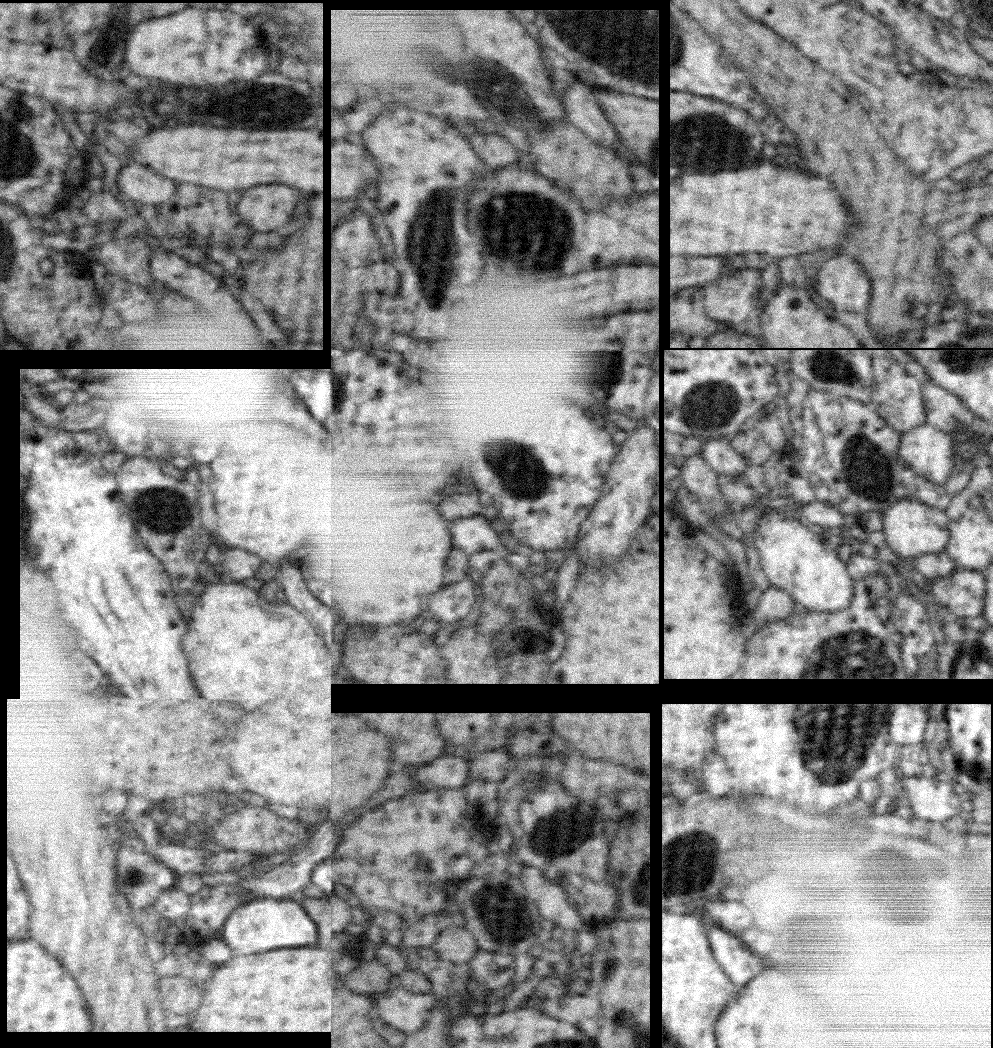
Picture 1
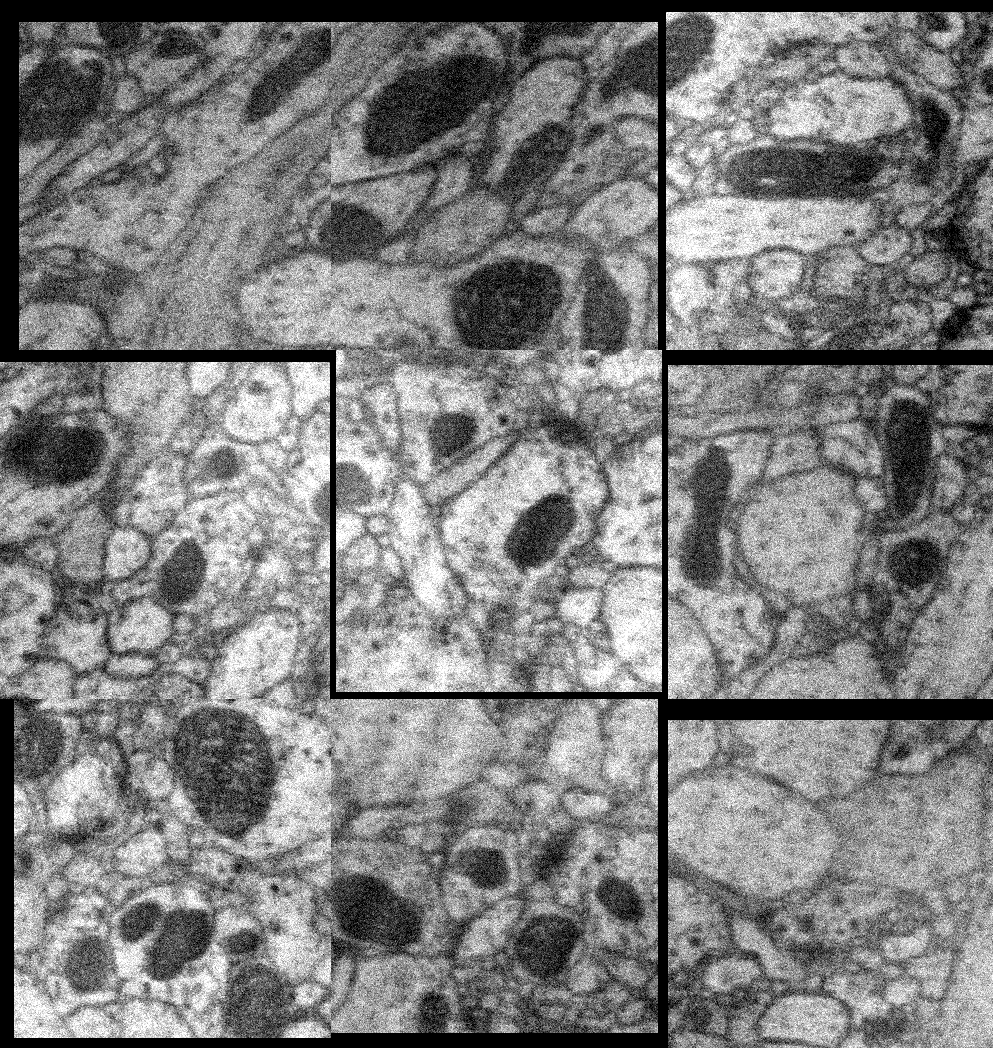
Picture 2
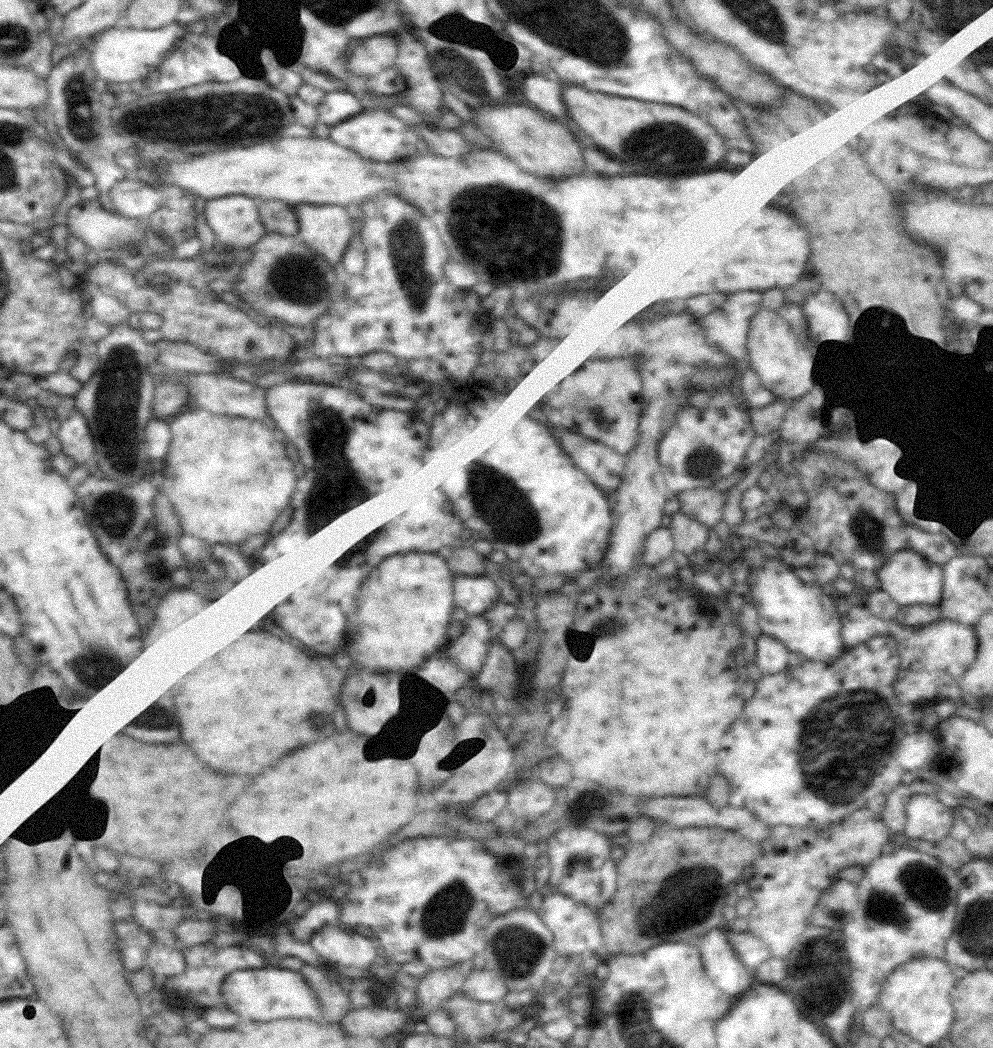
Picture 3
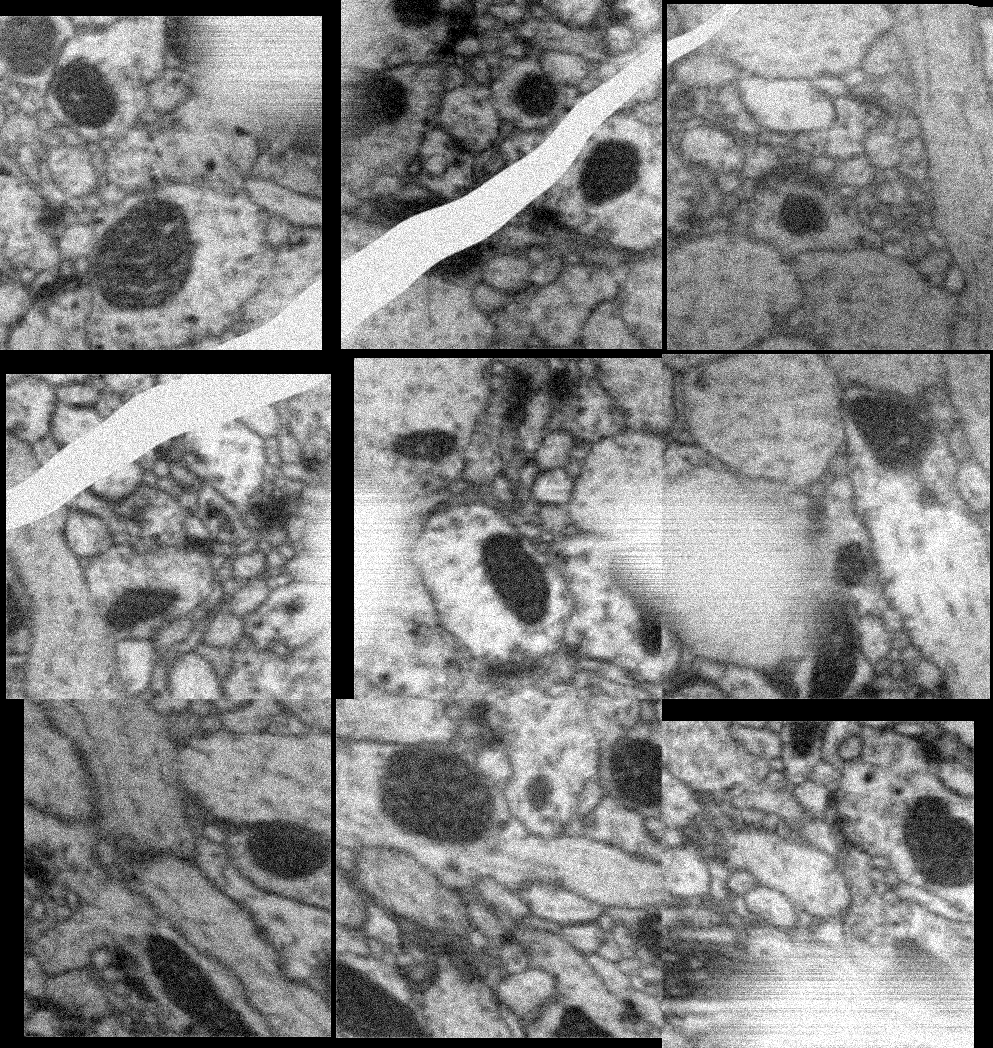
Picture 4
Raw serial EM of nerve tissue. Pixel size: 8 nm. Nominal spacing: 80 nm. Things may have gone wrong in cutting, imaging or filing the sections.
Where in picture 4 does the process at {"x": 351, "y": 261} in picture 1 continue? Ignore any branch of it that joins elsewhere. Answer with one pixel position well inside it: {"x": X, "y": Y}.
{"x": 610, "y": 821}

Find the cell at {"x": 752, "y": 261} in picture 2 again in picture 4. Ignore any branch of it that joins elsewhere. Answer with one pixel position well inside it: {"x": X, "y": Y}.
{"x": 680, "y": 870}

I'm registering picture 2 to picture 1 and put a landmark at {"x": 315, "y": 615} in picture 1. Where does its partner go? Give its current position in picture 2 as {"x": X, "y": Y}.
{"x": 761, "y": 668}

